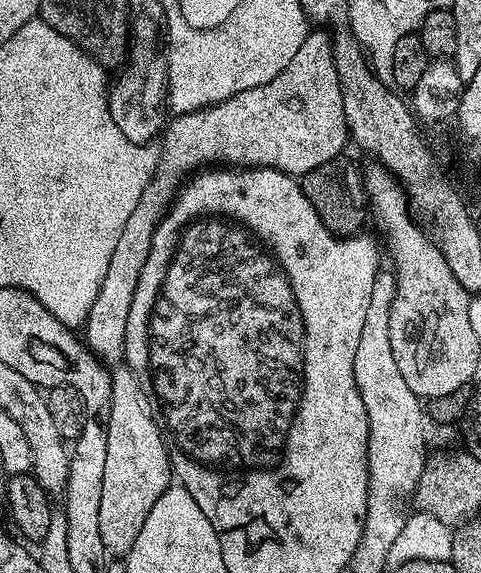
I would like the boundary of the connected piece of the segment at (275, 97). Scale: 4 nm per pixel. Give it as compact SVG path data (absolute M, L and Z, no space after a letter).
M313 30L299 46L299 54L291 58L287 70L275 74L271 82L263 86L255 86L251 90L243 90L243 94L235 94L209 108L200 108L194 112L174 115L168 121L160 141L159 159L153 173L153 179L143 190L138 204L127 223L119 233L115 250L111 253L111 262L107 265L107 274L103 274L103 286L99 286L99 294L95 294L95 302L91 302L91 310L83 325L83 340L90 352L109 367L111 378L111 406L109 407L109 425L107 426L107 458L103 462L103 478L99 494L99 518L97 529L106 553L124 557L135 543L139 530L147 514L155 505L155 497L165 487L167 450L161 448L158 439L158 426L149 420L149 408L145 396L141 395L138 373L125 360L125 335L127 334L127 313L131 311L131 298L135 298L135 286L139 282L139 274L143 270L143 262L151 250L151 238L157 224L165 215L174 195L173 179L184 172L204 169L214 160L217 166L240 166L242 168L274 168L294 178L307 175L315 166L323 166L327 162L338 159L345 148L345 140L350 139L349 127L343 114L343 90L339 82L339 74L335 70L333 57L333 37L328 31Z

